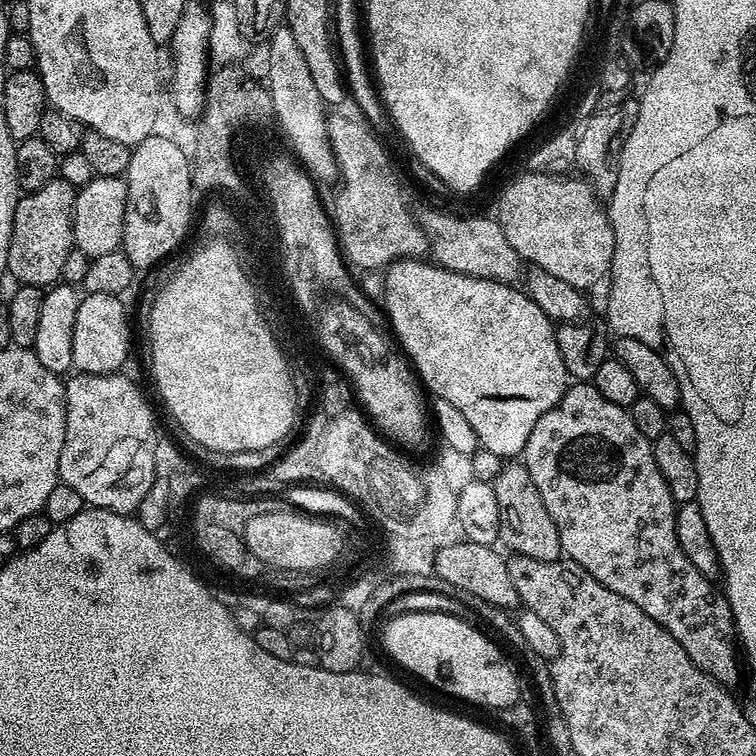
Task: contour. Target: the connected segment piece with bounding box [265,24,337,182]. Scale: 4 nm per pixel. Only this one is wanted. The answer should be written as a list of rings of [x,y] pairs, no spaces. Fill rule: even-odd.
[[[286,24],[277,25],[272,30],[266,47],[268,54],[265,81],[273,100],[277,125],[281,126],[285,136],[289,138],[293,155],[309,176],[320,182],[327,176],[335,177],[337,162],[328,140],[326,105],[315,89],[310,66],[307,65],[293,32]]]

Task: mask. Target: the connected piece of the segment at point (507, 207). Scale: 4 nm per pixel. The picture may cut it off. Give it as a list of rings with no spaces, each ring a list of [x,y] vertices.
[[[525,171],[523,175],[505,190],[500,200],[498,219],[510,246],[514,246],[521,260],[546,270],[546,274],[554,274],[554,278],[562,278],[562,282],[570,282],[570,286],[581,290],[594,287],[603,276],[605,279],[611,273],[614,258],[614,230],[601,197],[593,192],[587,180],[572,174]]]

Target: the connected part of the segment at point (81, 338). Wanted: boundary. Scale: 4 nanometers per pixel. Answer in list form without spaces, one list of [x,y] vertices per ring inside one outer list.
[[[87,294],[78,306],[78,318],[74,318],[74,362],[77,373],[110,375],[119,373],[128,360],[132,348],[132,332],[128,329],[129,309],[124,308],[118,296]]]

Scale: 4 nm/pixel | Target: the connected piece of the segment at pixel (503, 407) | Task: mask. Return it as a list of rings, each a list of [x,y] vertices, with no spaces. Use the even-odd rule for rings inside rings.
[[[420,258],[396,260],[388,265],[383,273],[383,276],[385,275],[384,304],[388,307],[388,320],[392,323],[393,330],[396,331],[395,339],[398,344],[398,339],[400,339],[399,347],[412,367],[415,368],[423,387],[435,398],[446,398],[446,402],[450,402],[450,406],[458,409],[458,414],[464,415],[466,422],[470,422],[470,426],[474,426],[474,434],[480,440],[481,448],[493,451],[494,454],[503,458],[519,457],[530,438],[530,430],[534,430],[534,422],[538,422],[538,418],[542,418],[542,414],[546,414],[546,410],[553,408],[564,397],[564,391],[570,387],[566,362],[562,362],[562,350],[558,350],[557,325],[546,314],[542,314],[542,310],[538,310],[538,306],[532,301],[532,297],[528,295],[527,291],[520,289],[519,292],[519,287],[458,274],[449,268],[441,268],[435,262],[423,264],[424,262]]]

